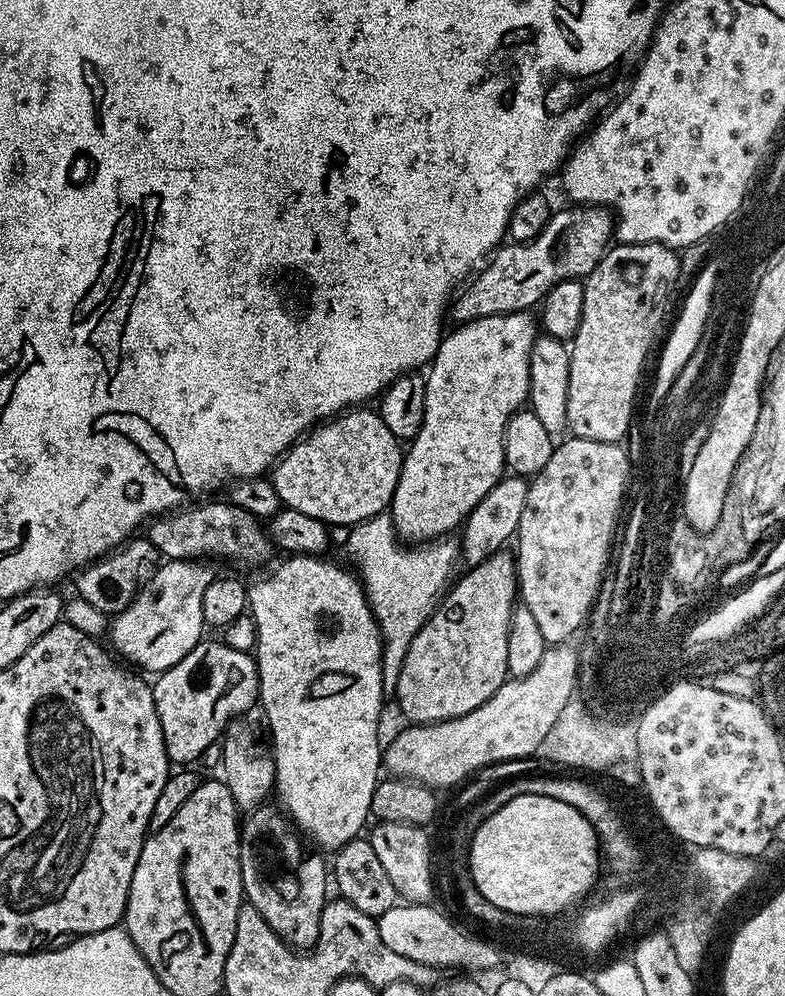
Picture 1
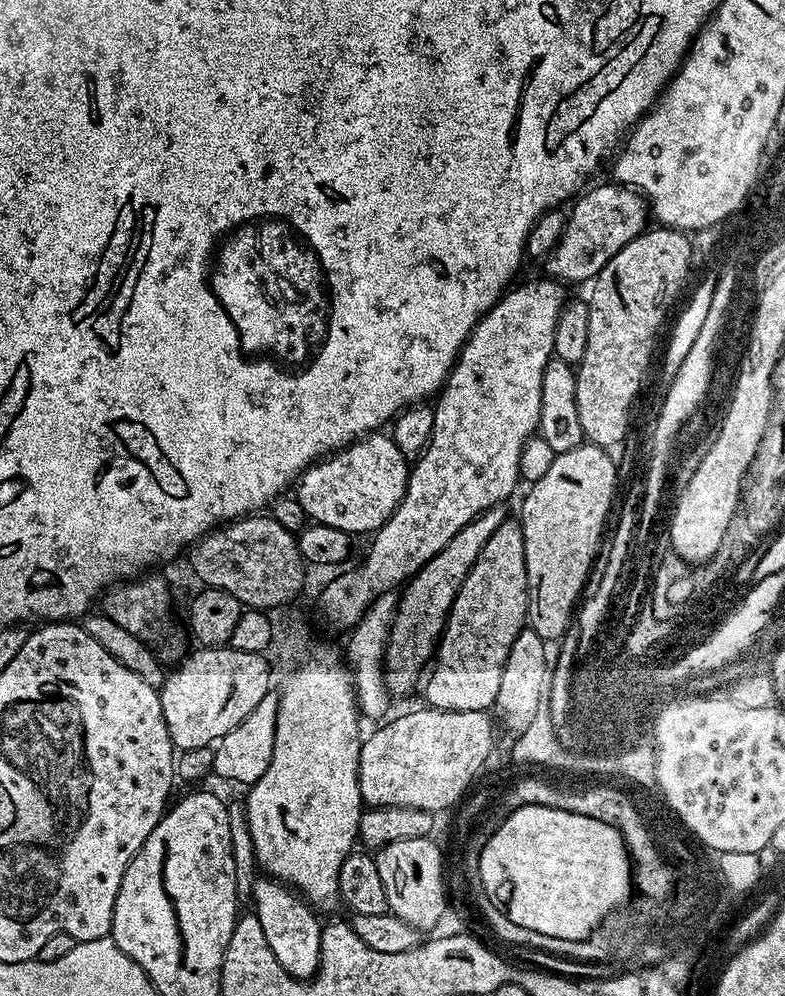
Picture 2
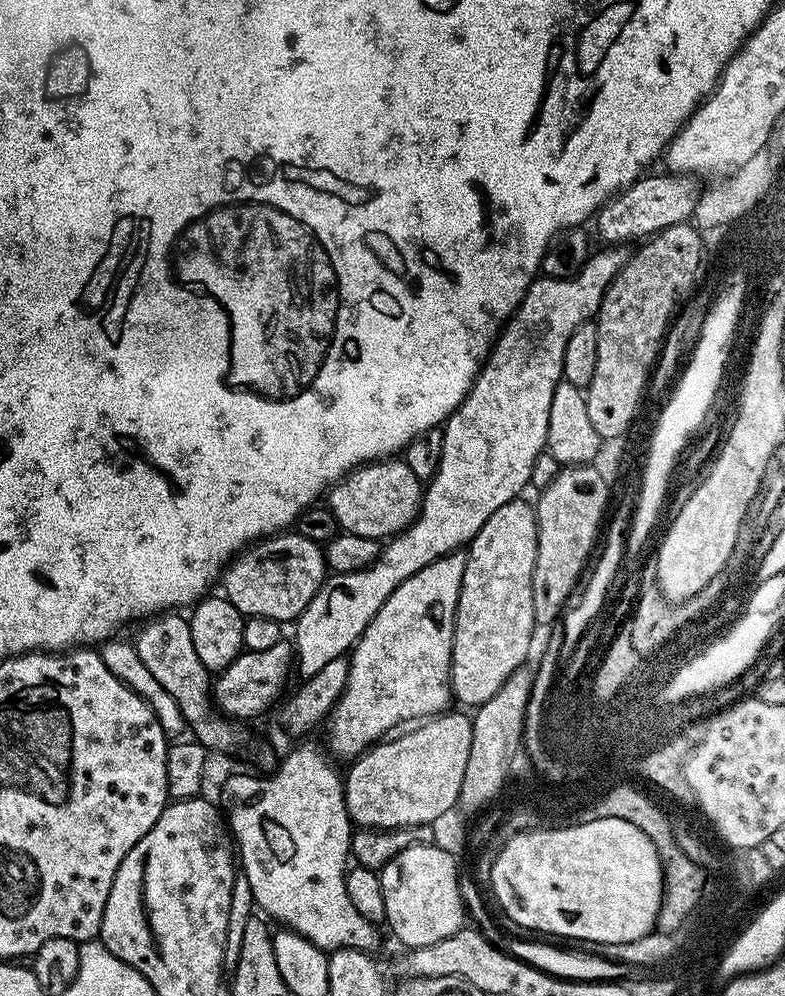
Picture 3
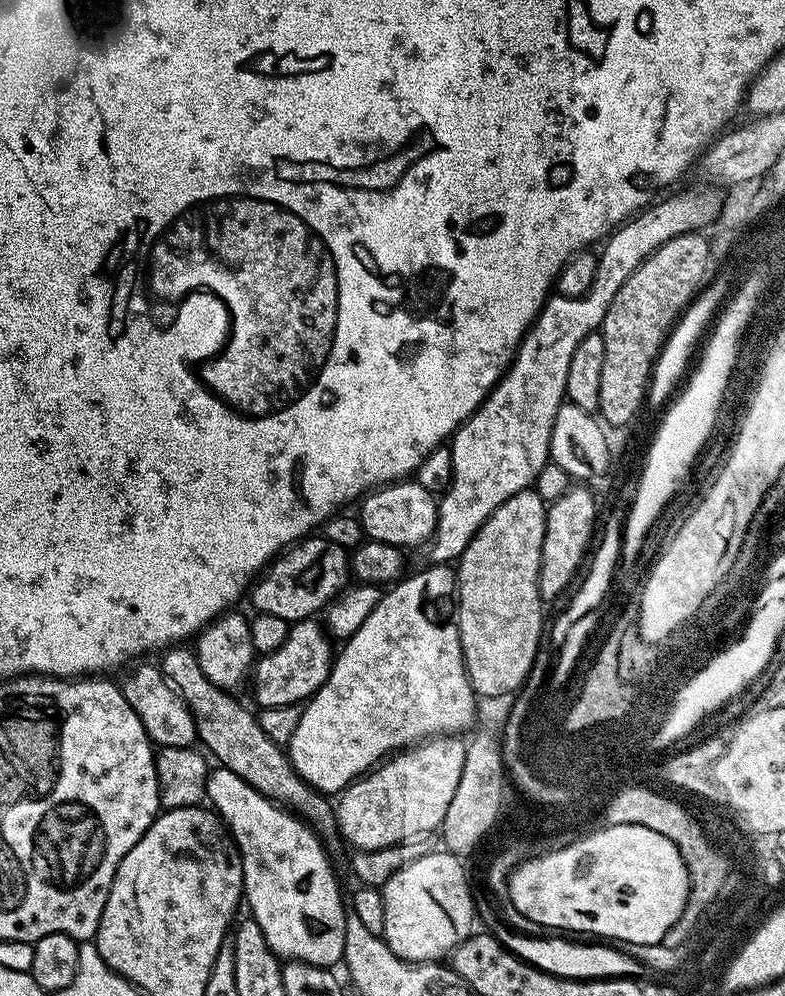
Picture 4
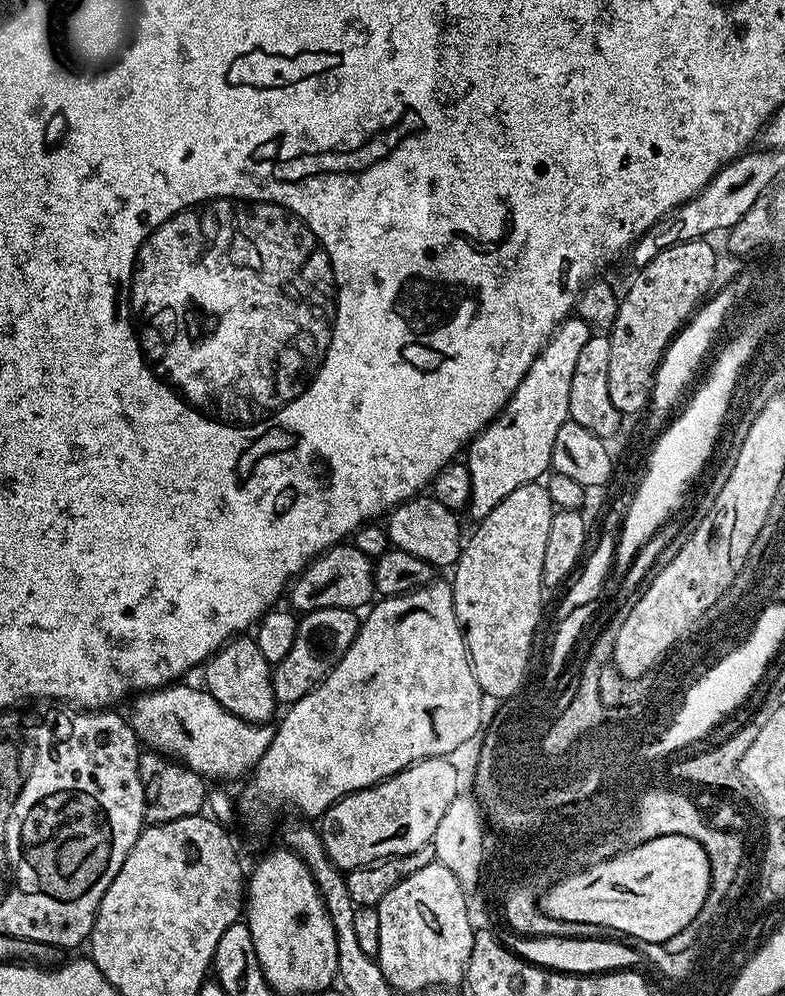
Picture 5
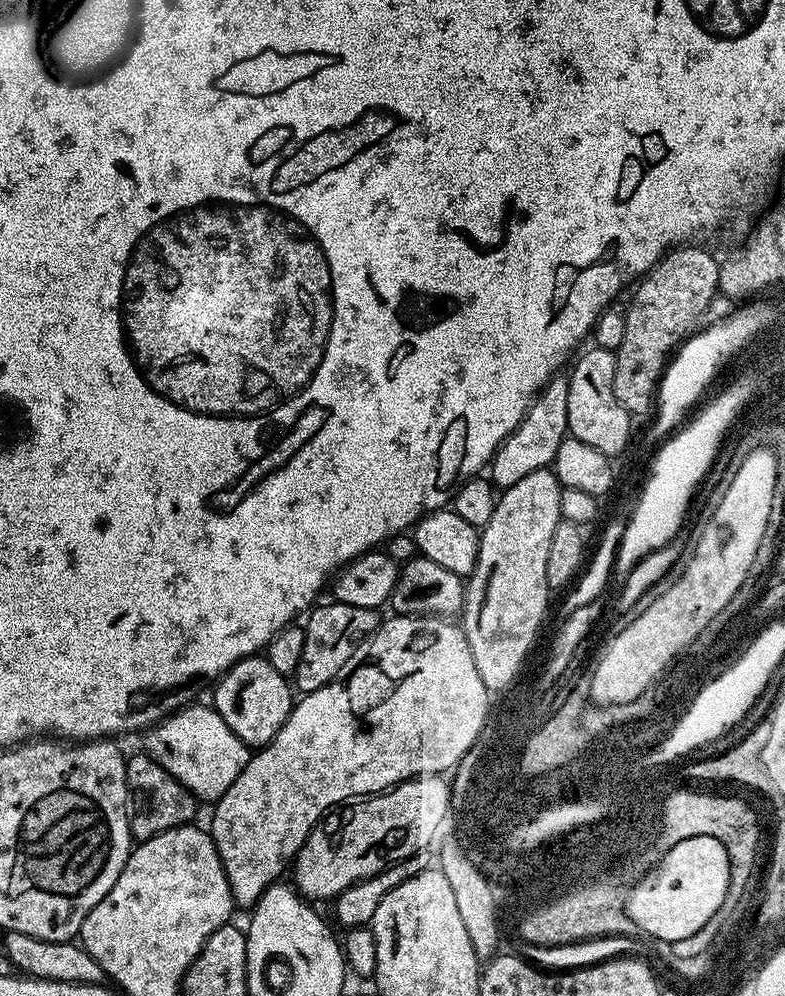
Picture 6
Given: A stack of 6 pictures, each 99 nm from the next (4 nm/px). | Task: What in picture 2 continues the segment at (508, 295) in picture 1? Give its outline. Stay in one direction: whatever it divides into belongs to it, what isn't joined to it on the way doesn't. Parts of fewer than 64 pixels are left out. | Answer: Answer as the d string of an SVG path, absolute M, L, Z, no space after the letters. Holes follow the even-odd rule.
M615 182L607 183L597 188L589 187L575 197L568 212L568 221L564 224L562 238L546 260L547 275L551 279L569 285L579 280L591 281L600 273L602 266L606 266L606 262L610 262L610 258L614 258L614 254L626 246L626 242L634 242L634 238L641 236L649 227L650 209L647 200L635 188L625 188Z

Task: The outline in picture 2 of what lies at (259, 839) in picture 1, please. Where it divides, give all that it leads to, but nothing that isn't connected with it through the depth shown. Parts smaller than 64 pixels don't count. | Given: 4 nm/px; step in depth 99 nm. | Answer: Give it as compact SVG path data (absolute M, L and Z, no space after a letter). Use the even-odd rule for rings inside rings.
M271 878L257 879L251 903L256 904L254 915L262 922L266 942L274 950L274 958L282 970L296 980L310 980L320 969L320 951L324 945L322 920L316 917L317 909L309 904L295 888Z

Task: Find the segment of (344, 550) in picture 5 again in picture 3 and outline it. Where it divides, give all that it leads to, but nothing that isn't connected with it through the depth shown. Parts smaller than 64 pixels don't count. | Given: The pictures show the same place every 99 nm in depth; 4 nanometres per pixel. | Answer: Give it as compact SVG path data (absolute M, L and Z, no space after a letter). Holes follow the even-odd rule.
M285 530L249 546L228 563L222 572L223 595L245 616L294 622L310 606L310 598L326 579L324 550L295 530Z

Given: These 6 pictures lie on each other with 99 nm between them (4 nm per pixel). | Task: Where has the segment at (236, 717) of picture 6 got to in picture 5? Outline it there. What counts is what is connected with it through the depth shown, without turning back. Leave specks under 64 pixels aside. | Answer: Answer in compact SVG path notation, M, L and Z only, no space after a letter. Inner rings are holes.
M241 634L228 641L211 660L203 665L203 687L230 714L241 716L252 724L264 724L272 715L277 715L278 701L272 685L273 665L262 658L255 639L251 635Z

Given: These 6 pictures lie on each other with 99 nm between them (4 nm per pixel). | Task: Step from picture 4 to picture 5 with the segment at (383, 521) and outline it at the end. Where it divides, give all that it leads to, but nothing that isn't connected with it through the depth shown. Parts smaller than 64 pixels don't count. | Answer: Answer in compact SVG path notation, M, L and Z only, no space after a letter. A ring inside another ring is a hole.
M431 494L413 496L404 504L393 508L386 516L388 542L393 548L406 550L406 554L414 554L414 558L422 558L433 569L451 569L460 556L462 536L460 540L460 519L442 502L438 502Z

